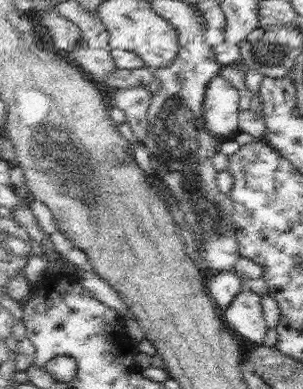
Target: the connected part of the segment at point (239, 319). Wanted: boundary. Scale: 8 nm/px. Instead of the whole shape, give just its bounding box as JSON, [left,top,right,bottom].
[224,288,270,345]

